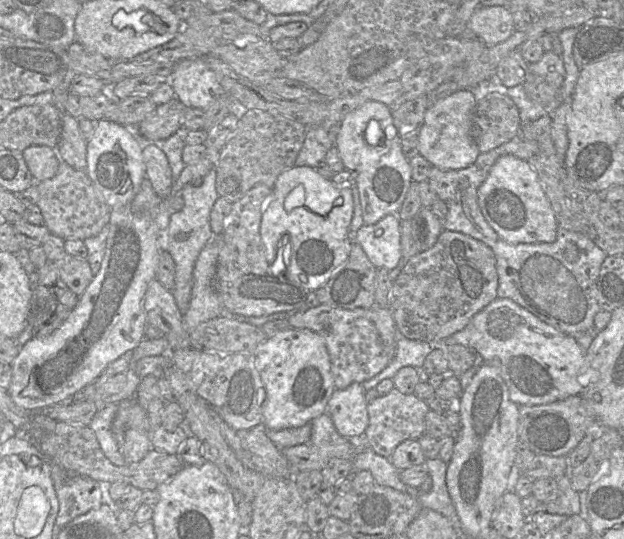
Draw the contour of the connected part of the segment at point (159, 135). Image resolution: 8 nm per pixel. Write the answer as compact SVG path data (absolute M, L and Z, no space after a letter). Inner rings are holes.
M178 98L157 105L155 110L137 127L141 140L162 142L175 133L182 133L186 107Z

